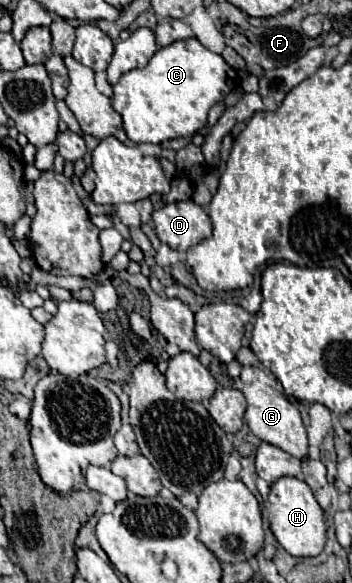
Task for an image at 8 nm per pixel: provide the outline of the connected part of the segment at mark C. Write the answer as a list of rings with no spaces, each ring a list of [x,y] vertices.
[[[196,38],[178,40],[160,48],[142,70],[122,74],[118,84],[114,84],[112,106],[122,116],[128,138],[136,144],[162,144],[170,138],[194,136],[206,126],[208,110],[236,88],[238,80],[232,78],[230,72],[236,70]]]

